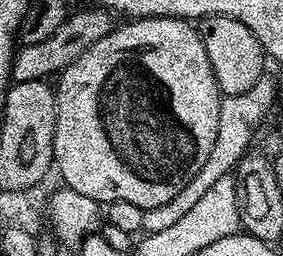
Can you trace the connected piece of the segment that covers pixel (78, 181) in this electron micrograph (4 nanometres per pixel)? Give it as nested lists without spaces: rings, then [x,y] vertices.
[[[137,18],[116,25],[97,44],[93,44],[69,68],[57,78],[57,97],[55,99],[55,156],[54,169],[59,169],[63,177],[62,185],[69,190],[81,192],[81,196],[89,196],[93,201],[128,202],[131,206],[139,206],[140,211],[157,208],[168,204],[177,193],[181,192],[193,176],[197,176],[201,166],[209,159],[209,152],[217,140],[218,110],[221,91],[213,76],[213,68],[209,64],[209,56],[205,56],[205,44],[201,44],[198,29],[190,21],[181,18]]]

